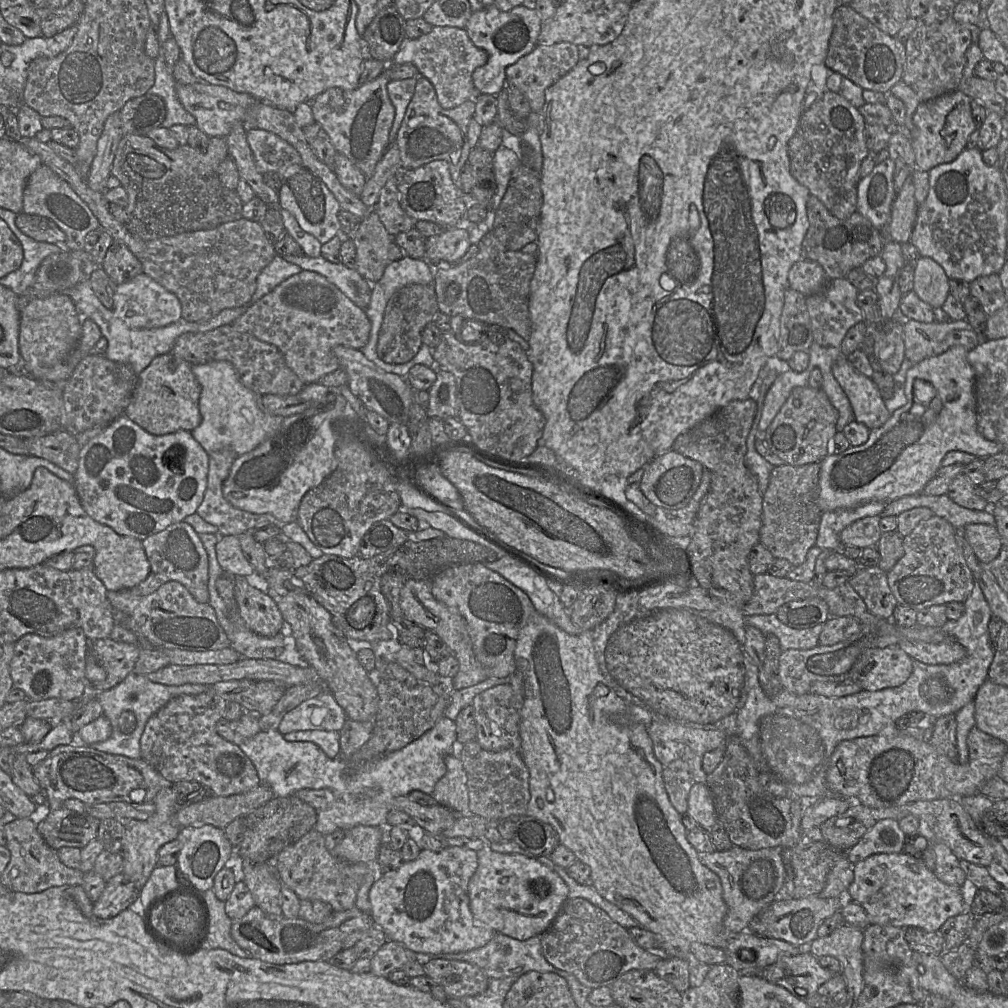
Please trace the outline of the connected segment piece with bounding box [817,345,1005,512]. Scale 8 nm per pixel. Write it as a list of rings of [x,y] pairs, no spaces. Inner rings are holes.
[[[956,345],[938,356],[915,363],[906,374],[907,403],[895,410],[881,427],[871,429],[869,438],[864,444],[851,446],[840,454],[830,453],[818,462],[821,464],[821,469],[817,502],[823,512],[852,509],[872,501],[889,503],[904,496],[920,494],[942,466],[942,459],[950,451],[963,451],[983,459],[1005,451],[1001,444],[987,440],[978,431],[975,371],[968,362],[968,352],[965,347]],[[916,379],[925,380],[936,389],[936,396],[929,404],[916,399],[914,395]]]

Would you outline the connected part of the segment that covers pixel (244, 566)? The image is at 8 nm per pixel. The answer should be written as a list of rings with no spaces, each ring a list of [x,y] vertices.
[[[220,536],[215,546],[217,560],[225,574],[249,576],[254,569],[245,558],[237,536]]]

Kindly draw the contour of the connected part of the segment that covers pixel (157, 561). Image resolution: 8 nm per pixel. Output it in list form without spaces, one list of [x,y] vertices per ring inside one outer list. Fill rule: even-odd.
[[[184,521],[169,525],[164,530],[142,540],[147,559],[150,563],[148,577],[131,588],[132,594],[146,596],[155,592],[169,581],[184,585],[199,603],[209,603],[208,555],[195,530]]]

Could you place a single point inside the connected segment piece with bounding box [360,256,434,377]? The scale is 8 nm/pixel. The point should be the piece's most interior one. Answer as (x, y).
(407, 271)

